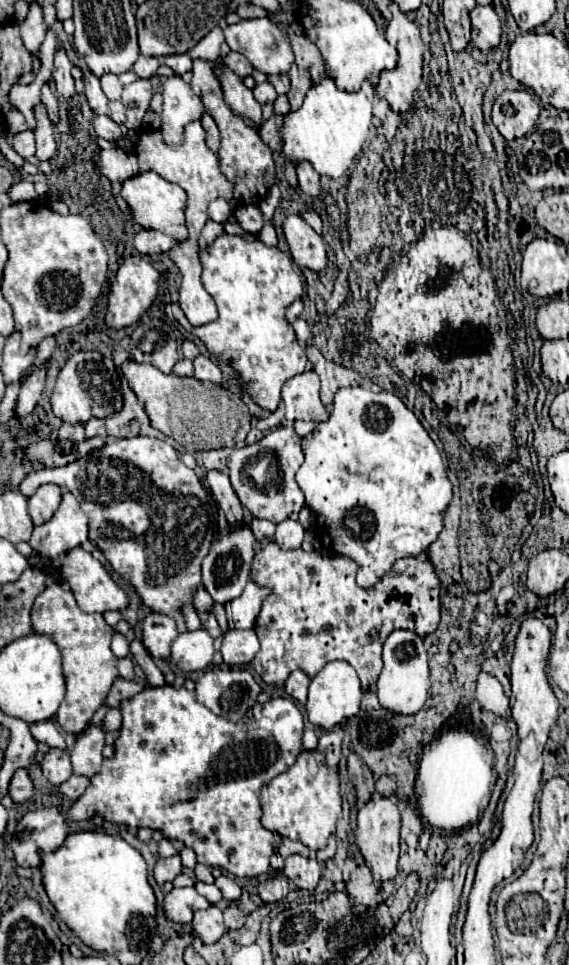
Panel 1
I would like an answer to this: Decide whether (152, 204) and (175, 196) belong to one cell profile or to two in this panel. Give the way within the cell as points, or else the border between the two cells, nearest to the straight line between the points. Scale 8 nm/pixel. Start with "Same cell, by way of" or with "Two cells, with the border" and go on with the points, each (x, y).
Same cell, by way of (163, 202)

